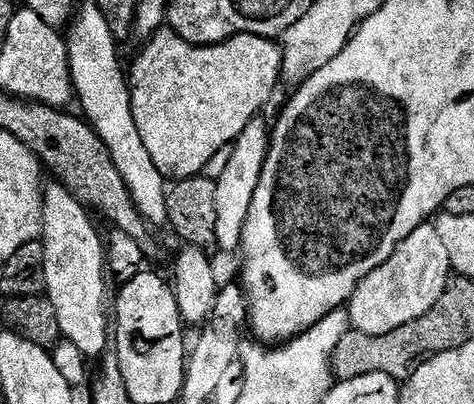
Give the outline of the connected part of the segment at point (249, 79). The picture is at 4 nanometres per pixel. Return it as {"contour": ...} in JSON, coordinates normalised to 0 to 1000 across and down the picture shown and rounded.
{"contour":[[[340,72],[310,99],[312,106],[295,126],[295,139],[274,166],[274,223],[278,230],[278,277],[283,280],[283,309],[291,309],[291,332],[300,339],[300,359],[308,364],[316,399],[329,411],[333,428],[348,446],[386,448],[411,443],[424,431],[422,423],[464,371],[470,376],[483,359],[496,354],[498,342],[527,309],[532,295],[551,282],[549,272],[574,245],[574,233],[582,225],[582,203],[593,203],[595,178],[591,151],[595,144],[595,116],[589,104],[574,97],[557,97],[549,87],[498,87],[489,97],[479,97],[475,106],[456,106],[449,116],[414,116],[407,106],[395,106],[388,97],[369,87],[361,72]]]}

